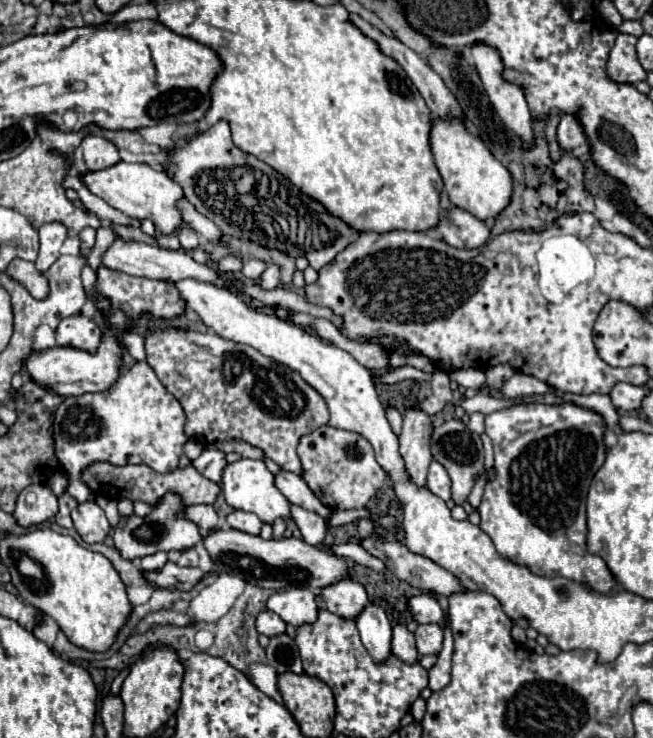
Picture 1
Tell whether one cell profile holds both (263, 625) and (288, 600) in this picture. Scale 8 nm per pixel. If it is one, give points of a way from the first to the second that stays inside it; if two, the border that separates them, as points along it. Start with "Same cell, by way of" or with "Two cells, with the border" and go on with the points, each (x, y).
Two cells, with the border (265, 609), (270, 609), (272, 612), (275, 612), (280, 618), (282, 618), (282, 620), (284, 620), (285, 623), (287, 623)

